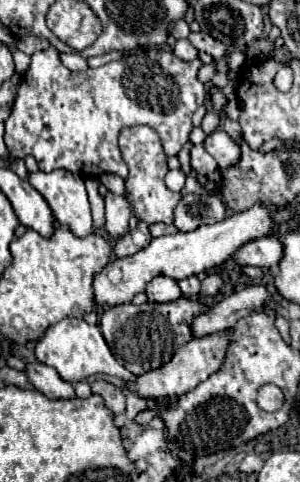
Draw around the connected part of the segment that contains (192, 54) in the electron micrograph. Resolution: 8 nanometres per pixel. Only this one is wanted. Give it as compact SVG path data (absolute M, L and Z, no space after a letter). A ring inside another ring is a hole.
M179 39L177 45L175 45L175 49L173 49L173 53L179 59L183 59L183 61L193 61L197 57L197 49L187 39Z

